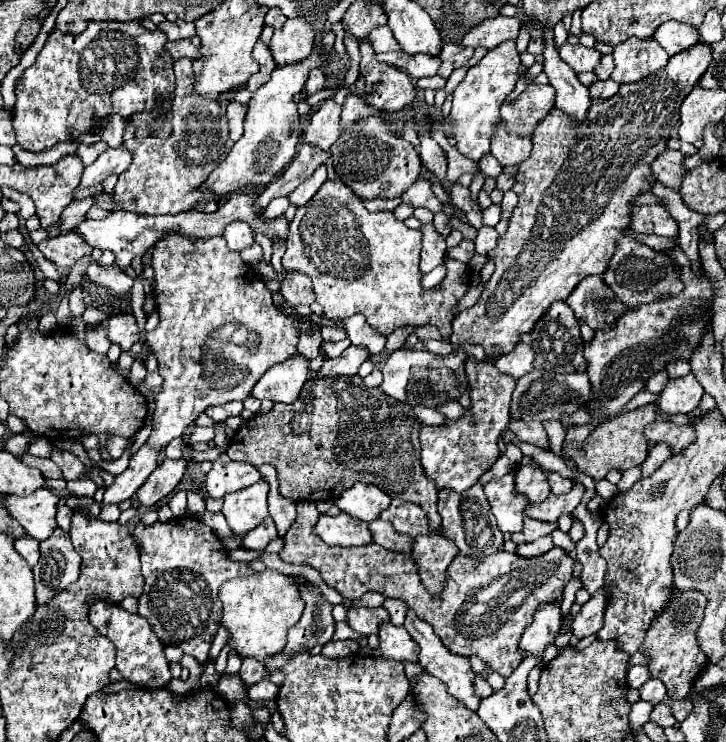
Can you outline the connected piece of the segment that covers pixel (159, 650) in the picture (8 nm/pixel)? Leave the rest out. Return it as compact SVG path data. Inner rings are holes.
M98 601L90 609L90 623L114 643L118 671L122 673L124 679L128 679L128 681L132 681L132 683L136 683L138 687L144 687L144 689L168 687L172 673L170 673L168 661L164 657L164 645L152 633L150 625L144 617L132 615L118 605L108 605L104 601Z

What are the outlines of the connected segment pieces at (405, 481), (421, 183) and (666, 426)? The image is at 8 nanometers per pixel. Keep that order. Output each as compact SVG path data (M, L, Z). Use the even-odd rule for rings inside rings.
M358 375L330 376L308 381L296 403L276 403L268 413L246 421L230 441L226 455L232 461L250 465L270 463L278 471L280 495L292 501L336 501L354 483L370 483L386 495L402 497L420 505L430 519L430 527L440 527L436 511L438 489L420 467L420 427L408 403L400 403L384 391L364 387ZM344 407L346 419L334 411Z
M418 179L408 191L404 191L402 203L412 203L414 207L428 207L432 213L440 211L440 201L434 197L426 179Z
M654 421L646 425L646 439L650 443L668 443L672 445L674 453L682 453L690 443L696 441L696 431L694 423L686 425L676 425L668 421Z

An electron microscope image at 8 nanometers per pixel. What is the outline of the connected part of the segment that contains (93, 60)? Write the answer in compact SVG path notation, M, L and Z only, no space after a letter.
M92 21L80 35L64 35L58 29L50 33L46 45L36 57L36 63L22 73L22 83L16 91L16 115L14 131L18 145L26 151L42 151L60 141L76 139L78 127L94 127L96 121L116 113L124 121L130 121L134 113L152 111L156 105L156 93L168 97L174 93L174 59L168 55L162 31L148 31L140 23L112 23Z

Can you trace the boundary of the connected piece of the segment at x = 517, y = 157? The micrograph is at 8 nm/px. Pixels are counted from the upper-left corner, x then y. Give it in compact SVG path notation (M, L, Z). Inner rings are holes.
M498 125L496 135L492 137L490 153L500 161L502 167L506 165L520 165L524 159L528 159L532 149L532 141L528 137L518 137L516 133L508 133Z

